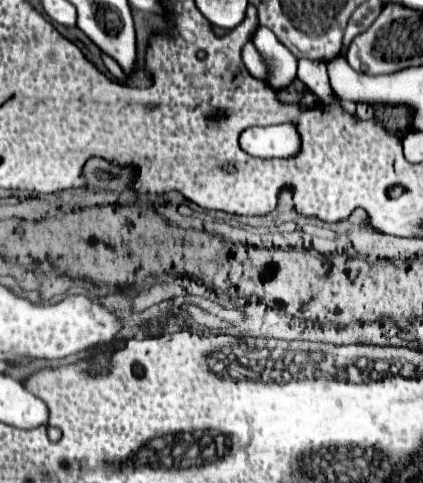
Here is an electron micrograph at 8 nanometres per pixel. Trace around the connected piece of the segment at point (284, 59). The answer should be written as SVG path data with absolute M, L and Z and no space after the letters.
M265 26L257 28L251 42L255 44L257 52L261 54L263 62L267 66L267 80L265 82L275 92L289 88L297 78L297 58L289 52L289 48L285 48L277 40L277 36Z

